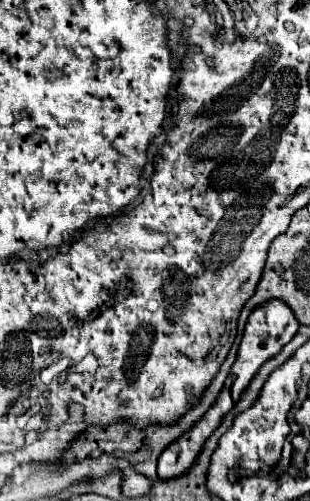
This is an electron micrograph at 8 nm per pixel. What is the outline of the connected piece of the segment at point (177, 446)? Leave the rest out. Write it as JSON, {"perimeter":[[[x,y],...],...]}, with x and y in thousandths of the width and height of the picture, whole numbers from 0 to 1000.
{"perimeter":[[[639,840],[600,868],[587,868],[574,880],[561,880],[510,916],[510,952],[523,960],[542,956],[568,956],[581,948],[600,948],[613,940],[613,932],[626,928],[626,920],[639,916],[658,880],[671,876],[671,868],[703,852],[703,840],[690,840],[697,848],[665,852],[658,860],[658,840]]]}

